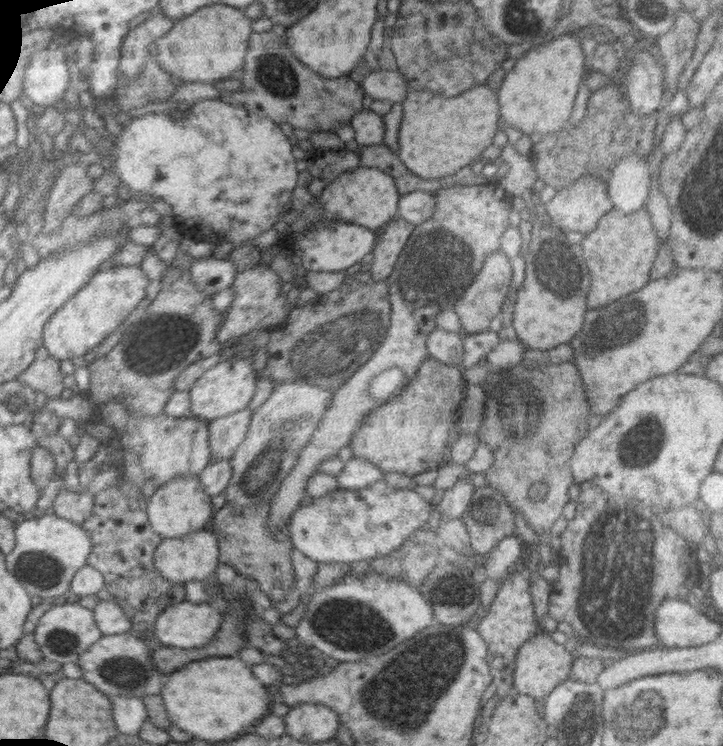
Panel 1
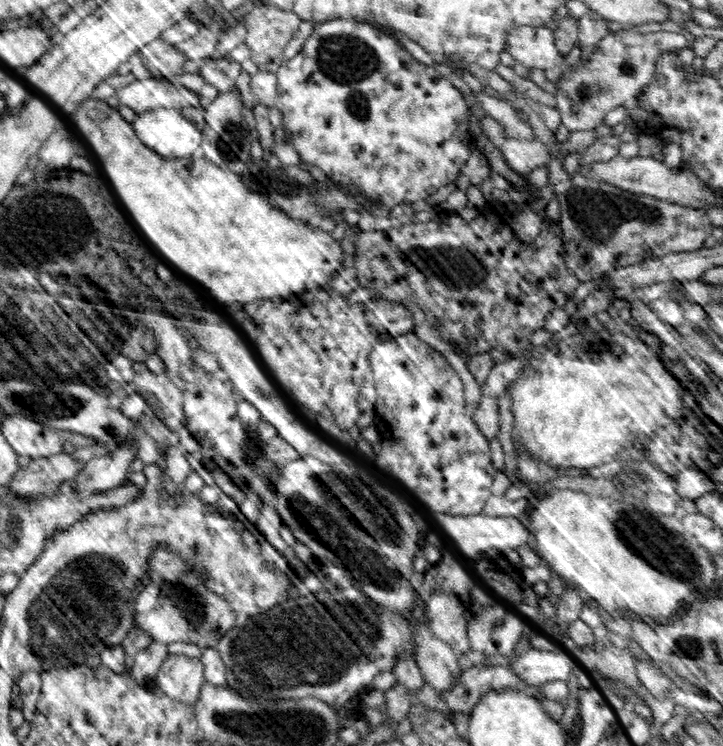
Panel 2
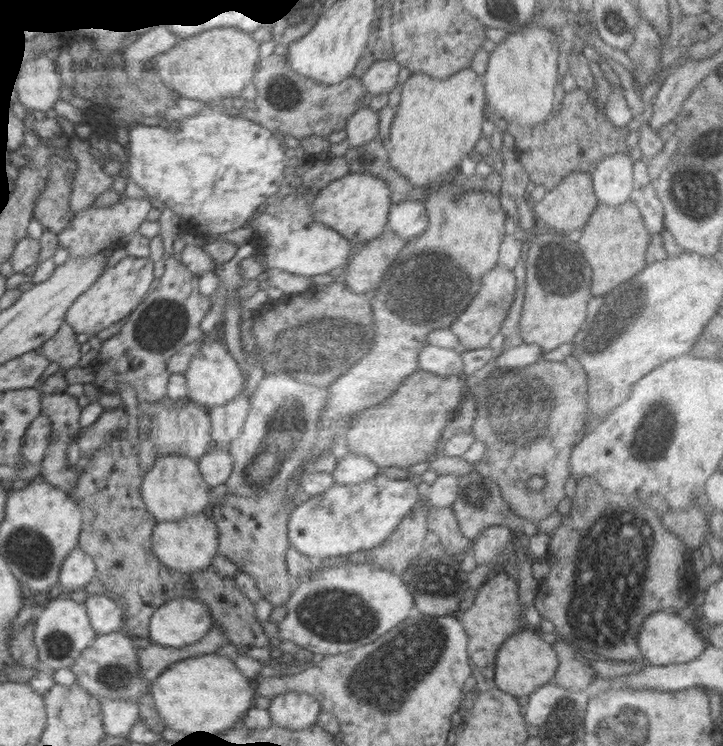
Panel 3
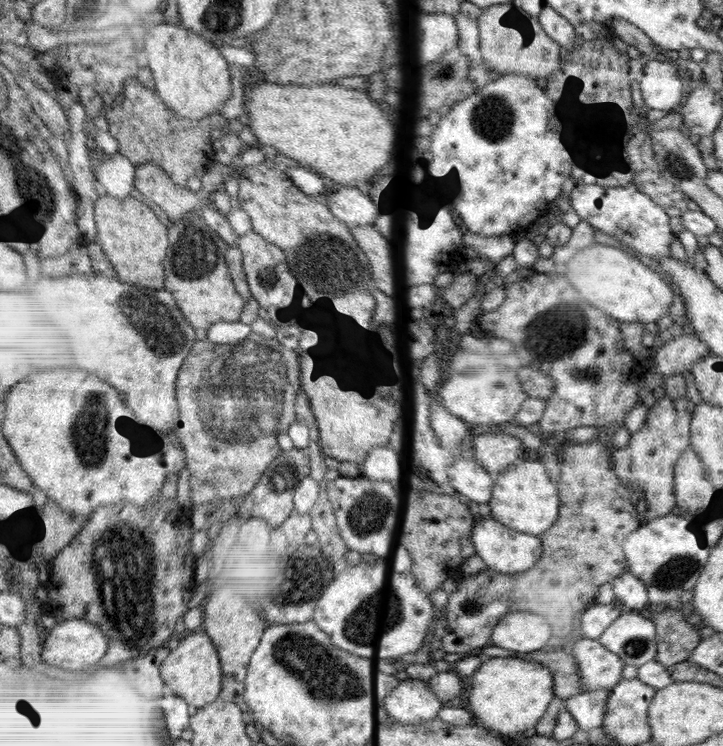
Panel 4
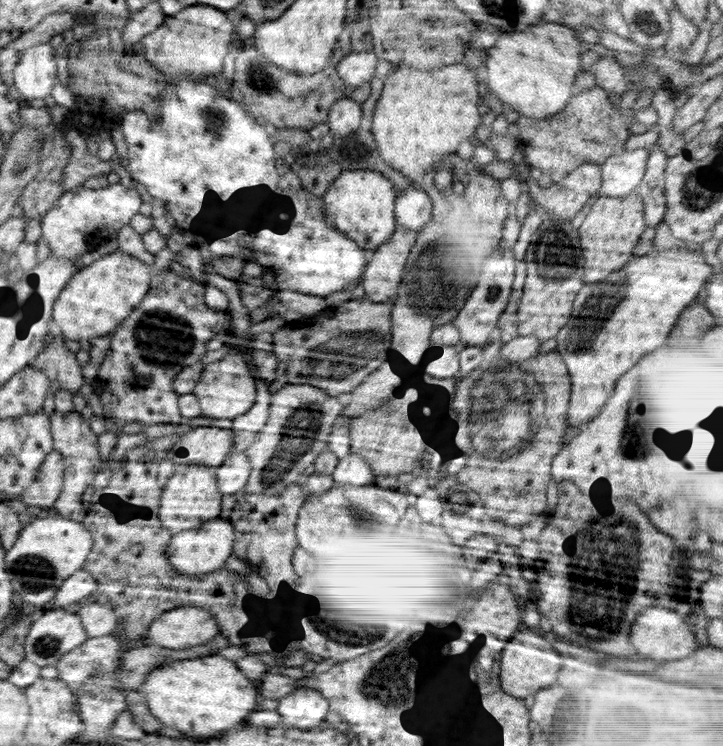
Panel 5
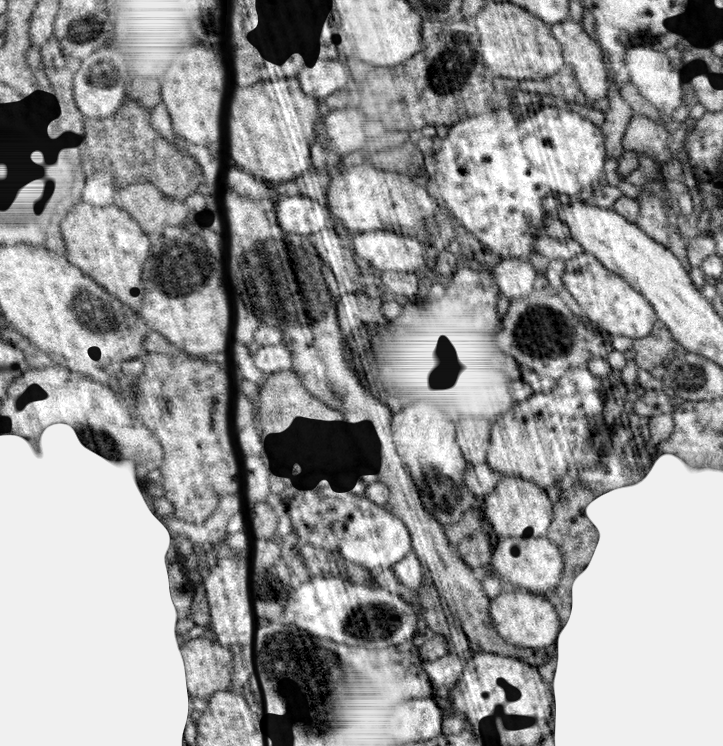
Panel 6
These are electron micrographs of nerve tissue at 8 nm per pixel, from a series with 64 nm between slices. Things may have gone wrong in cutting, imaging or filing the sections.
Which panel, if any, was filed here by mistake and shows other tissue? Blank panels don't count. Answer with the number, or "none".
2

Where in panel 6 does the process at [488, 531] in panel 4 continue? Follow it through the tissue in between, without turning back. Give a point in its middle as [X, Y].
[533, 564]

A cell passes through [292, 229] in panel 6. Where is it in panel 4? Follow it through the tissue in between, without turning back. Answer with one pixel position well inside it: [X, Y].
[349, 206]

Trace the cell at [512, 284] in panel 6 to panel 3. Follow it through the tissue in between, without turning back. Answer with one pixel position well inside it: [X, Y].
[198, 263]

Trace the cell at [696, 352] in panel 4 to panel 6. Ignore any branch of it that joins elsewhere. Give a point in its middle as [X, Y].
[659, 347]

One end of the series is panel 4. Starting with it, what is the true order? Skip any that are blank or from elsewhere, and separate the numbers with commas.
4, 5, 3, 1, 6

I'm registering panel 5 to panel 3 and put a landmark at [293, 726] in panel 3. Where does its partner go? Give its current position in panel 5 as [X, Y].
[305, 728]

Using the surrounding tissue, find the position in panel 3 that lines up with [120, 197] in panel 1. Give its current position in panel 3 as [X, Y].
[131, 197]

